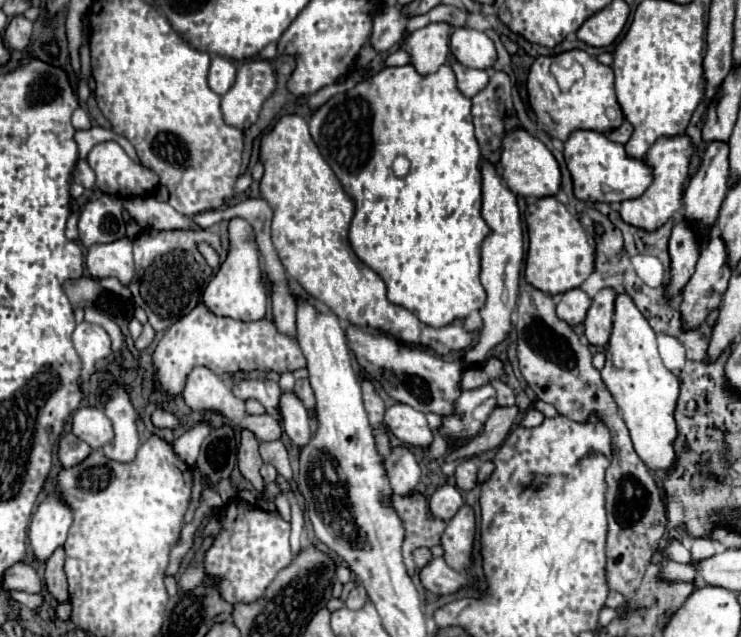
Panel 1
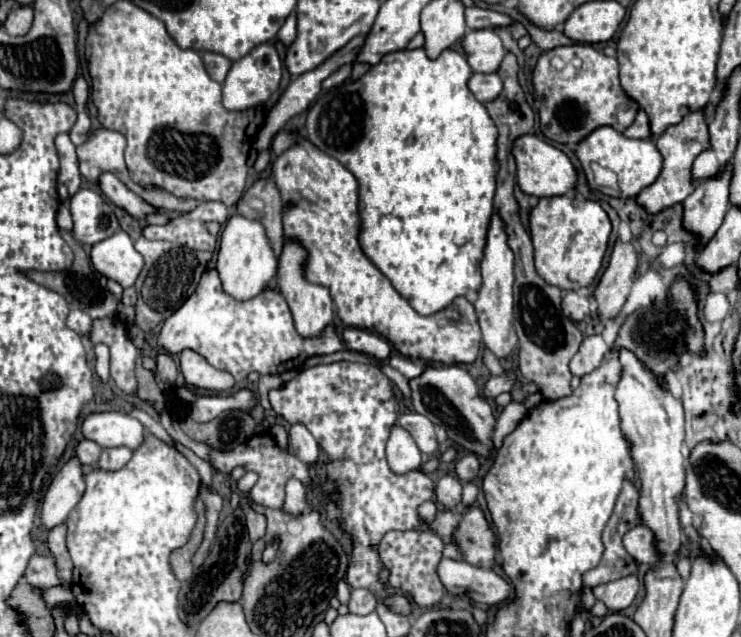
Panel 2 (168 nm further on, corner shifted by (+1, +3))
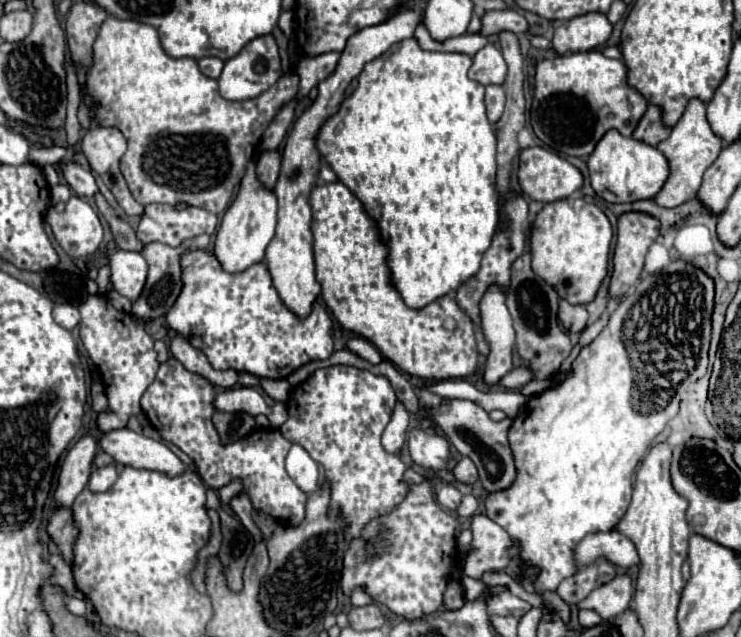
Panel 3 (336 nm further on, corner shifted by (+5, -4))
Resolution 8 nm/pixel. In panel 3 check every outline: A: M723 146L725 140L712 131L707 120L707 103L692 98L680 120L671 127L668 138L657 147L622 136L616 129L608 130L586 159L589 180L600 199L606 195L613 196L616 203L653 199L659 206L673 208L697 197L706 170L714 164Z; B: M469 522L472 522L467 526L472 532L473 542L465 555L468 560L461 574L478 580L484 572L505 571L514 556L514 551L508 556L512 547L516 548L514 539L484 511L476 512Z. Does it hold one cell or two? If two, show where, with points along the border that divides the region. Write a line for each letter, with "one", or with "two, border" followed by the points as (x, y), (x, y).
A: two, border (657, 146), (667, 159), (669, 173), (666, 181), (653, 199)
B: one

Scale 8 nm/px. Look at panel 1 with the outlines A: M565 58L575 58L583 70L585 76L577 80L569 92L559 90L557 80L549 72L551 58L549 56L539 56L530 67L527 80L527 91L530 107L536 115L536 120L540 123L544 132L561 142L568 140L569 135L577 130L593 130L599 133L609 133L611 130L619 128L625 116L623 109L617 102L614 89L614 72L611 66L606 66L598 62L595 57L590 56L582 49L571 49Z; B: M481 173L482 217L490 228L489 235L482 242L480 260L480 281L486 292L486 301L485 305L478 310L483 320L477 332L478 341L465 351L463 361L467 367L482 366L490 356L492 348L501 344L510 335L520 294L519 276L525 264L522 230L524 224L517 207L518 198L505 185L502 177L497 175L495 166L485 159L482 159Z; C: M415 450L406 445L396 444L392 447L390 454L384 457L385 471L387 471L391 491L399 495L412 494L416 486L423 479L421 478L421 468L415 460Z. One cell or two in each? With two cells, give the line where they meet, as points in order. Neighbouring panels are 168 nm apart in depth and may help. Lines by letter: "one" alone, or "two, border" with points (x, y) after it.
A: one
B: one
C: one

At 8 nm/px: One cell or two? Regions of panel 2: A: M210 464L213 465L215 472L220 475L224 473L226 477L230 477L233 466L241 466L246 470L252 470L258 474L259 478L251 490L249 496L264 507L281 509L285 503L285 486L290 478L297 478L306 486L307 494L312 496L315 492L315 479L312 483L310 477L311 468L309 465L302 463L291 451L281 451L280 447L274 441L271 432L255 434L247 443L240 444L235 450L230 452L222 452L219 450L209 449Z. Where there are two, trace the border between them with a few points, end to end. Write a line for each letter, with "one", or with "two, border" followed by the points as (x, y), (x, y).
A: one

